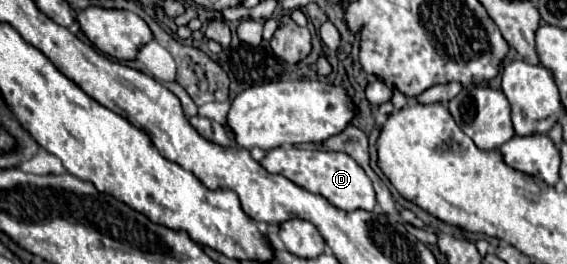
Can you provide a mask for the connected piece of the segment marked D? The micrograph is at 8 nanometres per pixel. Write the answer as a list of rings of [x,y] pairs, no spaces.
[[[277,147],[267,153],[267,157],[261,161],[263,167],[267,167],[269,173],[279,173],[293,181],[295,185],[323,195],[329,203],[343,211],[373,211],[377,205],[377,195],[373,189],[371,179],[363,171],[363,167],[351,159],[347,153],[333,153],[333,151],[307,151],[297,147]]]

